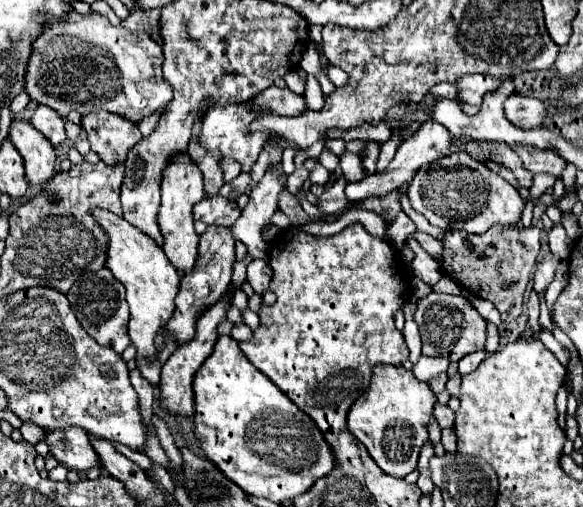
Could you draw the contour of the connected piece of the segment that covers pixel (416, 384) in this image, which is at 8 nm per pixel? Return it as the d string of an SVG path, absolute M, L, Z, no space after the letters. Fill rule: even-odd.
M377 365L377 369L373 369L373 379L367 389L365 401L353 403L353 407L349 409L347 427L367 447L369 455L375 459L375 463L385 473L389 473L393 477L405 477L407 473L411 473L417 467L419 451L425 445L425 441L429 439L427 425L433 417L435 403L437 403L437 399L435 399L435 393L431 391L431 387L427 383L421 383L419 379L415 379L415 375L411 371L407 371L403 367L395 367L395 365Z

